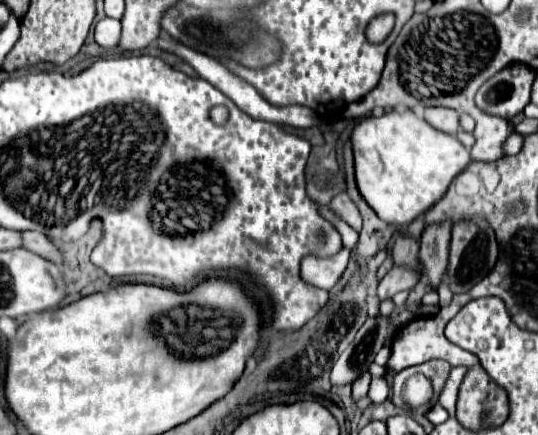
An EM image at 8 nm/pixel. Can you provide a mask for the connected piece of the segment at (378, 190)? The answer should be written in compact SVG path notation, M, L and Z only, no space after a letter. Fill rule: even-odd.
M389 111L381 117L371 115L361 119L351 133L351 147L361 197L375 209L377 217L401 227L435 205L445 195L449 183L471 163L469 149L455 135L433 129L413 111Z

